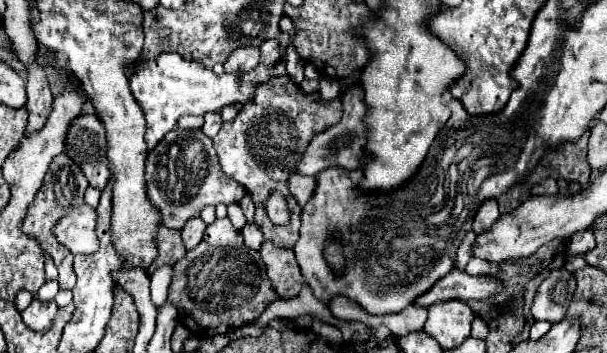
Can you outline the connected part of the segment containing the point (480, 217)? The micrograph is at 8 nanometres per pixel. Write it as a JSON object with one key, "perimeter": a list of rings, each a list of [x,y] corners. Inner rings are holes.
{"perimeter":[[[496,199],[484,201],[484,205],[480,205],[478,211],[476,211],[476,215],[474,215],[472,231],[478,235],[478,233],[490,229],[490,227],[496,223],[498,215],[500,215],[500,211],[498,211],[498,203],[496,203]]]}

